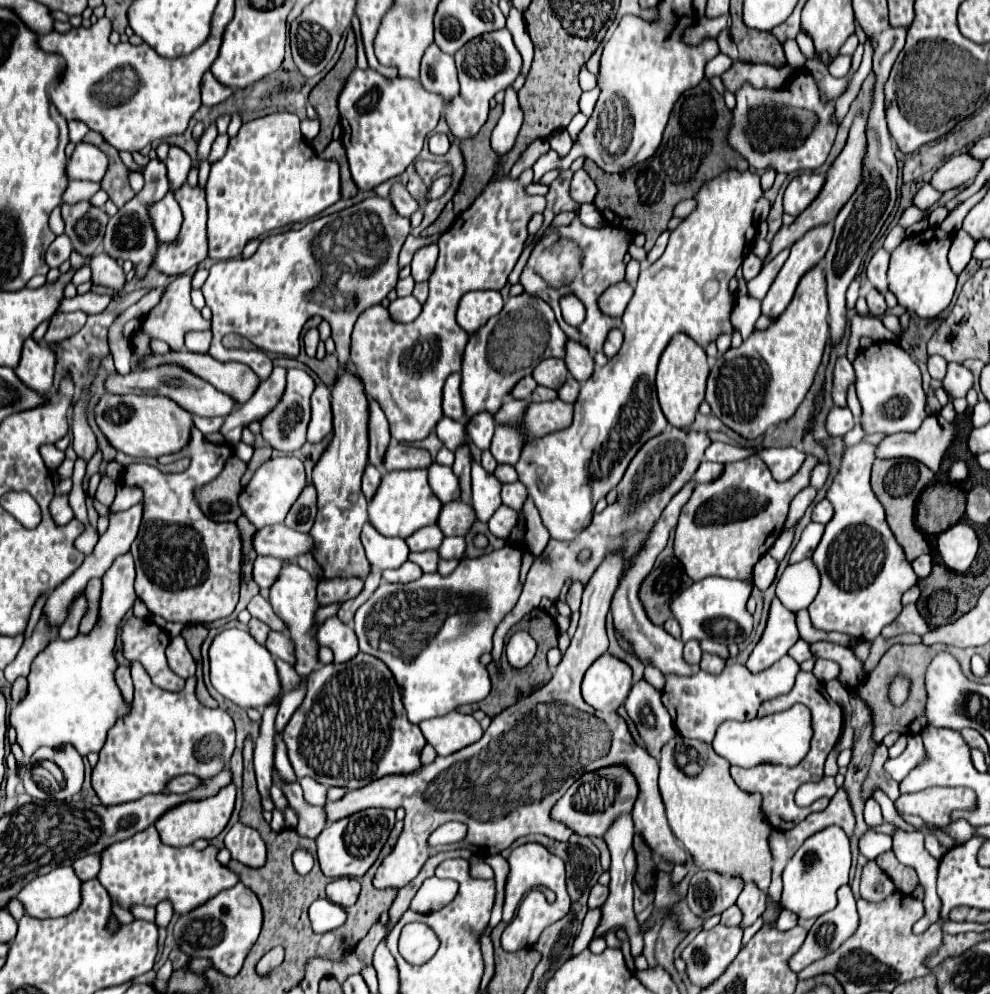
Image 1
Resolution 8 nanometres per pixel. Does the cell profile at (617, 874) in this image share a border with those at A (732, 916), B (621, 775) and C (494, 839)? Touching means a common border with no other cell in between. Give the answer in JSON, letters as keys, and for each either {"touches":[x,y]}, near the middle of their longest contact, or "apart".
{"A":"apart","B":{"touches":[612,820]},"C":{"touches":[633,823]}}

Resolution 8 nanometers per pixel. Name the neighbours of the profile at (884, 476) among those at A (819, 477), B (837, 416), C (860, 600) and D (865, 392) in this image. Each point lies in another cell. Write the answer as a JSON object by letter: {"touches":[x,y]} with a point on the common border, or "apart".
{"A":"apart","B":"apart","C":{"touches":[885,514]},"D":"apart"}

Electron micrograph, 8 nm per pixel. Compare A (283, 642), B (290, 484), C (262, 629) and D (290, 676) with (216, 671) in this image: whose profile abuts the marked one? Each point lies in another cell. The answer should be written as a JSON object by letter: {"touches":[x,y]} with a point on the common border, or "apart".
{"A":{"touches":[269,651]},"B":"apart","C":{"touches":[255,638]},"D":{"touches":[278,674]}}

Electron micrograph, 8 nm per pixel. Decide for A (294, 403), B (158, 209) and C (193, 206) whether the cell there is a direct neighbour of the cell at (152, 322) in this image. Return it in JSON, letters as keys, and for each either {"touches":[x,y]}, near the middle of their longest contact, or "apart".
{"A":"apart","B":"apart","C":{"touches":[185,272]}}

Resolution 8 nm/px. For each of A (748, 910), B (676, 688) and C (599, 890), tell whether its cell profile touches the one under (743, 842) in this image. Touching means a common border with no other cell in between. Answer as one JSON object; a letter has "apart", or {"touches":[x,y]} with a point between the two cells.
{"A":{"touches":[755,886]},"B":{"touches":[693,738]},"C":"apart"}

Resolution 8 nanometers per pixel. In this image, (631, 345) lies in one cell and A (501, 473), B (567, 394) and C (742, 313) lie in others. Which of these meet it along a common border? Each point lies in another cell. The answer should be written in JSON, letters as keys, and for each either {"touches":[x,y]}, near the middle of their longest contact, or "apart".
{"A":{"touches":[517,472]},"B":{"touches":[578,394]},"C":{"touches":[730,314]}}

